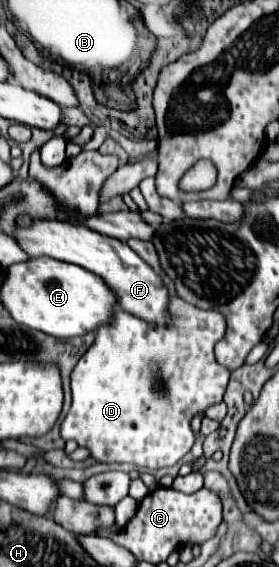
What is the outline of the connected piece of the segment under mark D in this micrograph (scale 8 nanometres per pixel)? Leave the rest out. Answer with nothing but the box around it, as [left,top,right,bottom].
[60,294,230,468]

